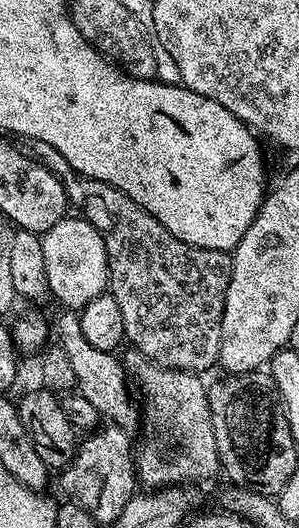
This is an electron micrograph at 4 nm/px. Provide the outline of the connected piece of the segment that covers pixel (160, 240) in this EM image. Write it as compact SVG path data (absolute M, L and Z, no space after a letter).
M35 142L33 147L33 158L43 163L57 179L62 180L69 206L73 210L75 207L78 210L75 212L81 218L87 219L102 233L110 270L108 294L116 297L116 303L120 305L120 317L124 317L126 330L125 342L130 343L129 346L139 351L145 359L151 359L161 367L203 373L202 371L208 370L210 366L215 366L220 353L224 301L234 264L231 252L204 249L180 241L180 237L168 233L168 229L164 229L164 225L160 225L160 221L152 217L152 213L145 211L120 189L77 173L68 173L68 161L63 155L56 153L52 145Z

